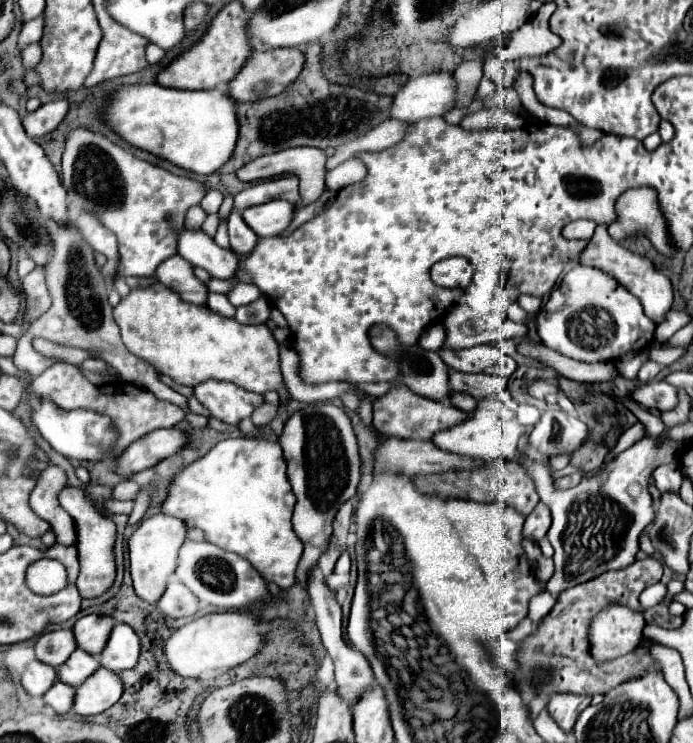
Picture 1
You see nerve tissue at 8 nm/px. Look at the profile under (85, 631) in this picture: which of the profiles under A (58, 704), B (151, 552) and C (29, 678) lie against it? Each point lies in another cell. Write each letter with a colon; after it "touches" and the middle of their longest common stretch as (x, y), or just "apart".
A: apart
B: apart
C: apart

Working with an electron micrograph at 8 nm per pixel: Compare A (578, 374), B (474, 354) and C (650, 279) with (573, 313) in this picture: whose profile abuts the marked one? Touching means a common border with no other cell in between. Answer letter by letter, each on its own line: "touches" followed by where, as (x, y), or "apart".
A: touches (571, 357)
B: apart
C: touches (621, 285)

